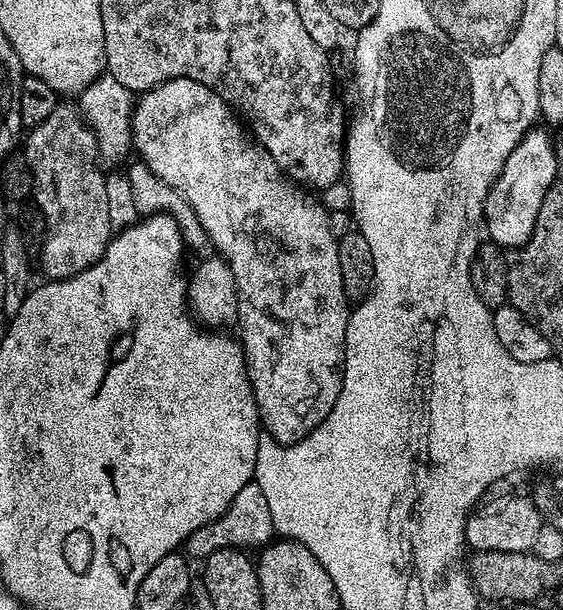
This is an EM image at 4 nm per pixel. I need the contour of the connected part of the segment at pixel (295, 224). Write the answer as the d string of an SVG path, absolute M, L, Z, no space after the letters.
M173 79L172 81L162 81L157 87L147 90L146 93L142 94L138 98L137 104L134 106L133 112L131 114L131 140L133 142L134 152L140 153L142 164L149 167L149 171L153 171L153 175L157 175L157 179L161 179L165 183L169 183L180 193L183 198L189 203L189 207L193 207L193 211L197 215L197 219L201 223L201 227L205 227L205 231L209 235L214 252L218 256L222 257L226 261L227 265L233 271L233 279L235 280L235 290L239 293L239 316L237 318L237 332L238 340L243 346L243 362L247 364L247 378L251 381L251 390L255 396L255 402L259 408L259 419L262 428L266 430L270 436L274 437L280 445L295 445L302 439L302 437L308 437L317 428L320 423L324 421L329 415L329 411L333 407L333 403L337 403L337 395L341 391L343 386L343 352L345 351L345 331L347 330L347 319L349 316L349 298L347 292L343 289L343 284L341 283L341 263L339 262L339 242L337 240L337 233L331 230L331 221L327 218L327 213L310 197L308 190L306 188L300 187L296 182L292 181L287 174L281 171L281 167L277 167L277 163L273 159L273 155L269 155L269 151L265 151L263 146L259 144L258 141L252 139L245 132L245 125L242 120L237 116L236 110L232 109L226 101L222 101L218 95L215 94L212 89L205 87L201 83L197 83L193 79Z

